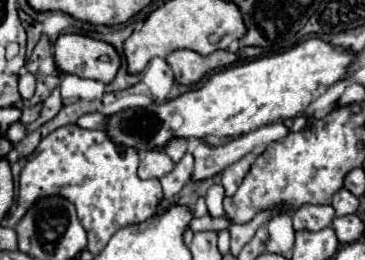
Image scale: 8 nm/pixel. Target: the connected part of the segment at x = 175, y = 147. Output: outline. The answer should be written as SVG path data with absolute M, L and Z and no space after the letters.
M173 139L173 141L169 141L169 145L165 147L165 153L171 157L173 163L181 161L181 157L185 155L185 151L187 151L187 143L185 143L183 139Z

